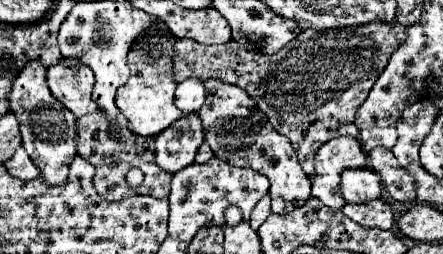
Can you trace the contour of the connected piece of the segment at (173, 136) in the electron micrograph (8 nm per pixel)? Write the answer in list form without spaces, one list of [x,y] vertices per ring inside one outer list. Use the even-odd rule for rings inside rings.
[[[186,115],[172,127],[156,135],[156,163],[170,173],[194,163],[194,155],[204,143],[204,129],[198,115]]]

